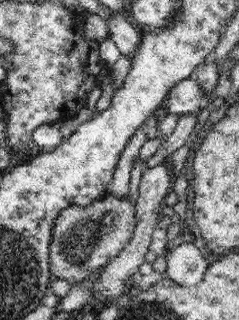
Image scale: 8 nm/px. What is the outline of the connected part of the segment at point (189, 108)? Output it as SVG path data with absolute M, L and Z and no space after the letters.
M190 77L179 81L164 97L165 113L185 115L199 113L210 105L211 93L205 93L201 85Z

